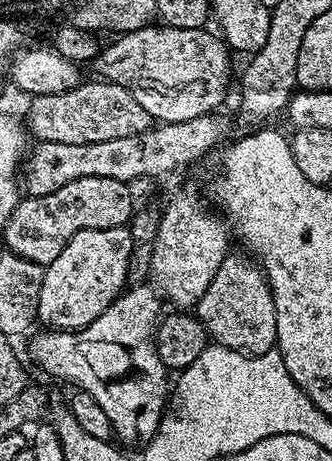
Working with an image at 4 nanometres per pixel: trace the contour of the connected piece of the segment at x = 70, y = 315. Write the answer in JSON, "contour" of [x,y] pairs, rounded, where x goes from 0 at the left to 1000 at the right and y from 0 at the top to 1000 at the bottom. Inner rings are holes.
{"contour":[[[395,495],[253,497],[193,531],[169,566],[136,573],[133,610],[120,627],[114,692],[142,711],[223,722],[301,688],[383,620],[392,551],[404,544]]]}

